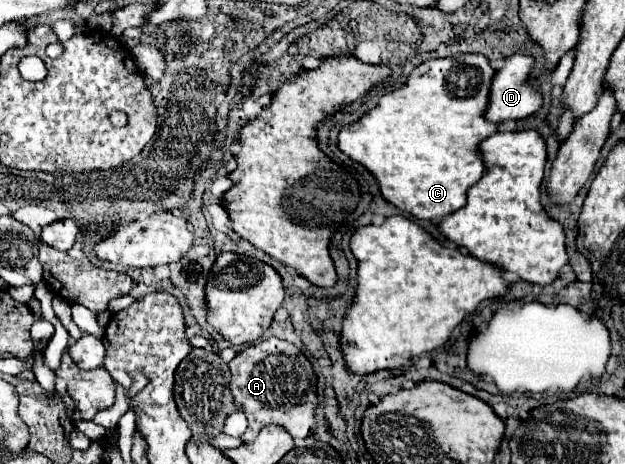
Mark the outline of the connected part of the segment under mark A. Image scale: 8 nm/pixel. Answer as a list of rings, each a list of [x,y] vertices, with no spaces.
[[[277,337],[259,341],[257,345],[237,353],[229,363],[229,371],[233,401],[243,409],[249,421],[247,431],[241,435],[243,443],[251,443],[267,425],[285,427],[285,431],[295,439],[307,439],[311,435],[317,407],[315,373],[309,359],[293,343]]]

